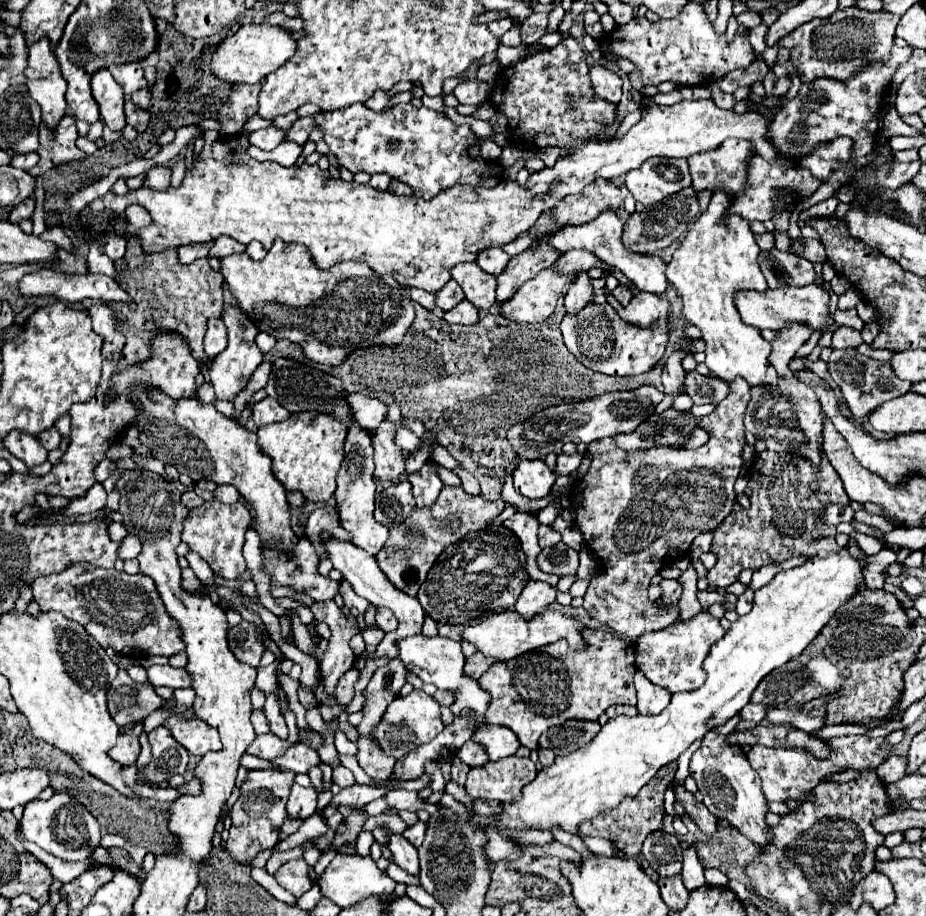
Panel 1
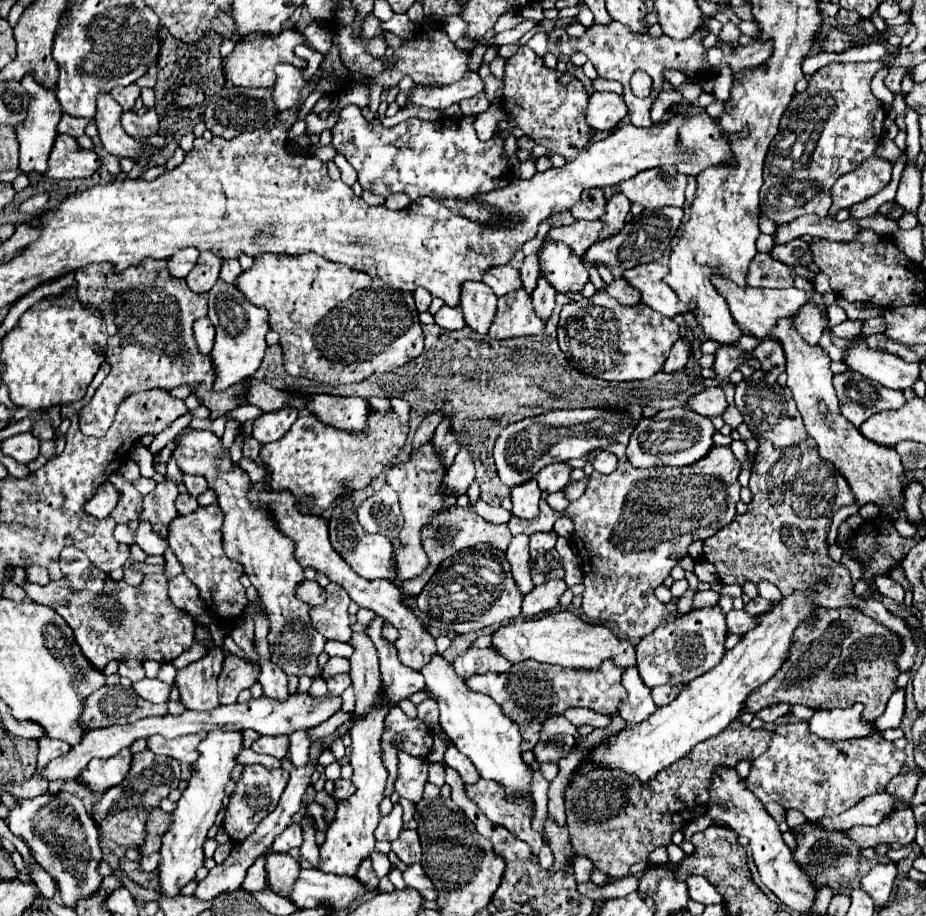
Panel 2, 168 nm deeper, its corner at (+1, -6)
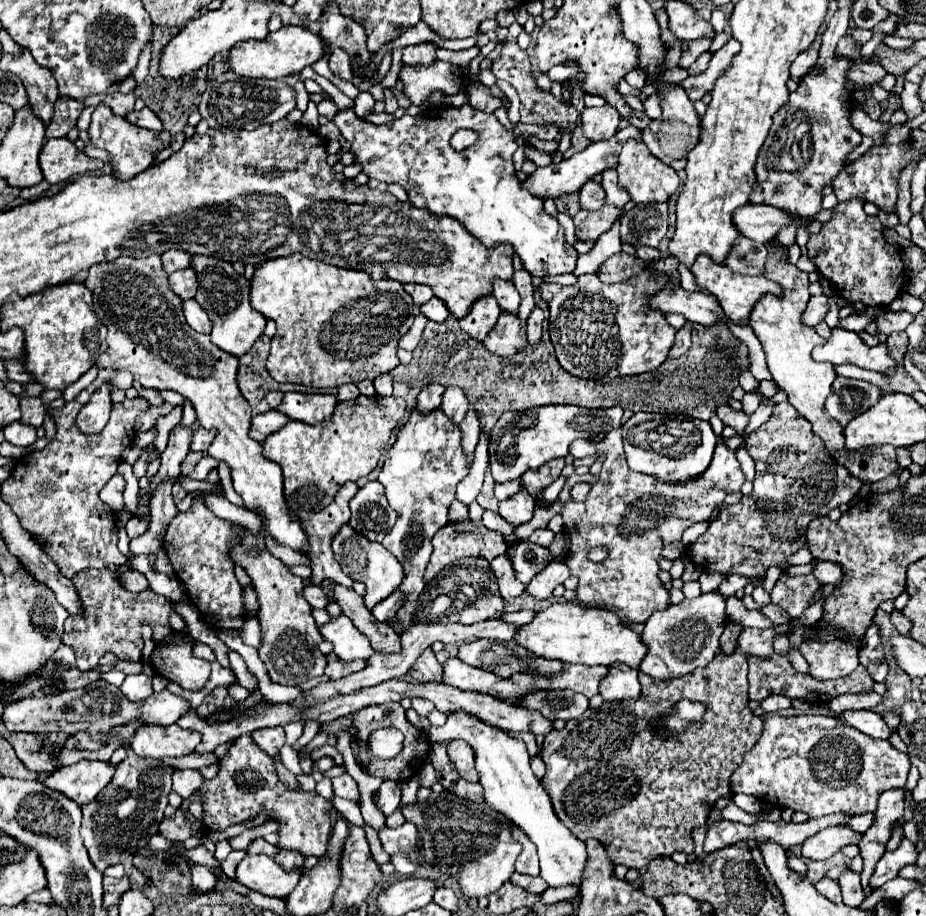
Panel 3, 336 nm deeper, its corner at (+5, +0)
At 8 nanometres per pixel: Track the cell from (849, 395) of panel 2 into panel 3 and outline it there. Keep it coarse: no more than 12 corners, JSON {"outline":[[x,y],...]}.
{"outline":[[837,376],[825,402],[845,428],[883,392],[865,380]]}

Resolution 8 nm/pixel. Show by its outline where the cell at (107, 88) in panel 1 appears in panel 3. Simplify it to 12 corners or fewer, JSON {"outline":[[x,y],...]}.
{"outline":[[99,104],[91,144],[117,180],[153,166],[169,132],[151,132]]}

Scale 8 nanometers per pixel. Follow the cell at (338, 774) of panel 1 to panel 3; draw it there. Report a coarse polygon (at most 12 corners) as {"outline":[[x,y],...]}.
{"outline":[[345,772],[333,778],[333,792],[339,798],[359,802],[355,780]]}

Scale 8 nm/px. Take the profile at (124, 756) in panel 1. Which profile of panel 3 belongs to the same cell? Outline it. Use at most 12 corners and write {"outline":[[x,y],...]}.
{"outline":[[109,762],[57,768],[45,786],[79,806],[109,784]]}

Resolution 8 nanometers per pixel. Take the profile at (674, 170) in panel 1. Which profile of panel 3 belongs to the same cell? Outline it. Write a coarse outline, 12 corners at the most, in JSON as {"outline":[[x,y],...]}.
{"outline":[[641,140],[625,142],[619,182],[635,202],[667,202],[677,172]]}

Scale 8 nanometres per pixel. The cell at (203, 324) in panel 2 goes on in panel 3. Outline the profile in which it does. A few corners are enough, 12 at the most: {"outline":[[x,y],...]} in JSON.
{"outline":[[185,300],[187,324],[195,332],[209,334],[207,312],[197,300]]}

